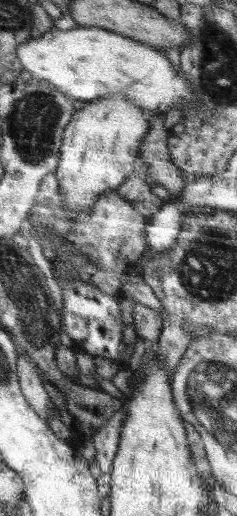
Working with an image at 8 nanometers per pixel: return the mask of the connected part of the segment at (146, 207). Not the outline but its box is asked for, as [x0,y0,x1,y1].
[116,172,165,220]

